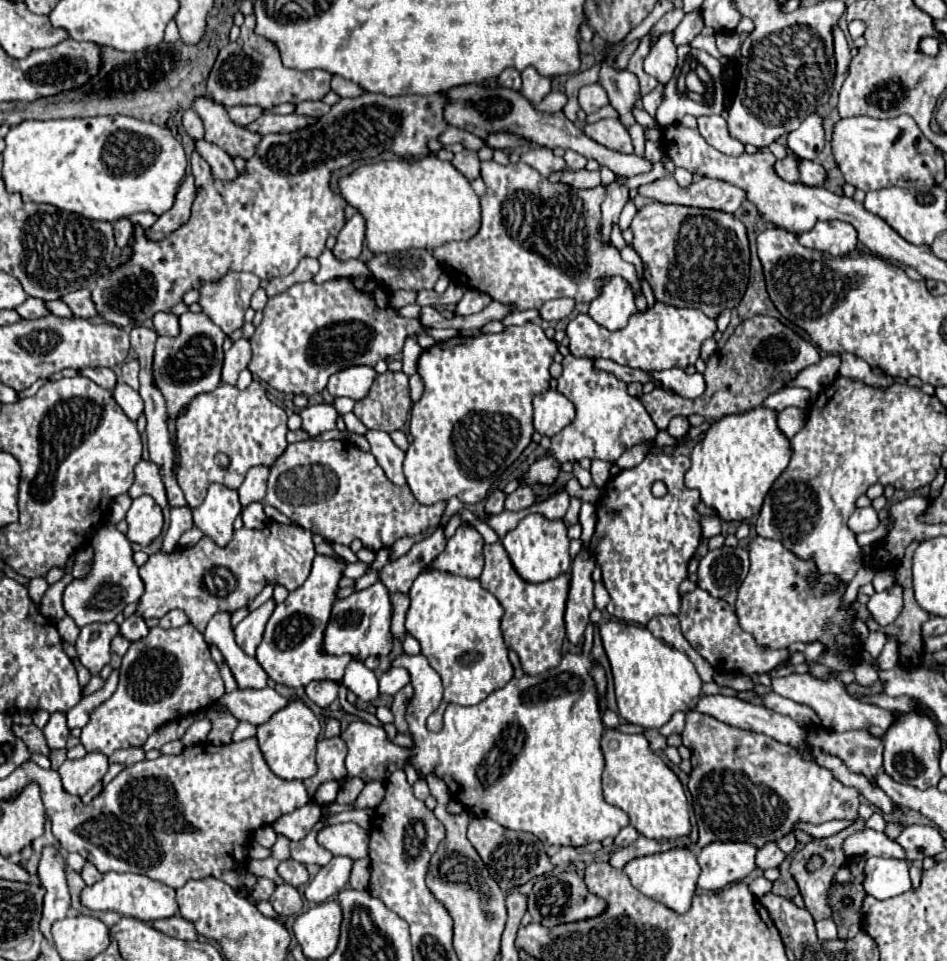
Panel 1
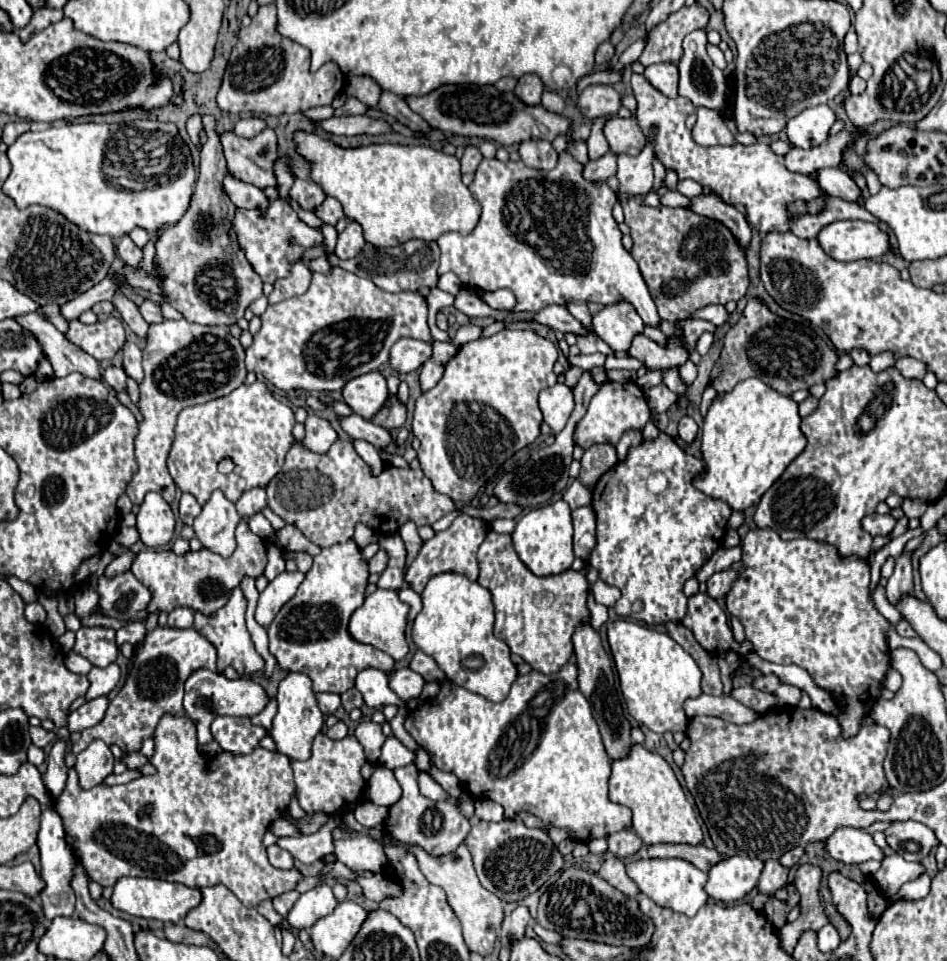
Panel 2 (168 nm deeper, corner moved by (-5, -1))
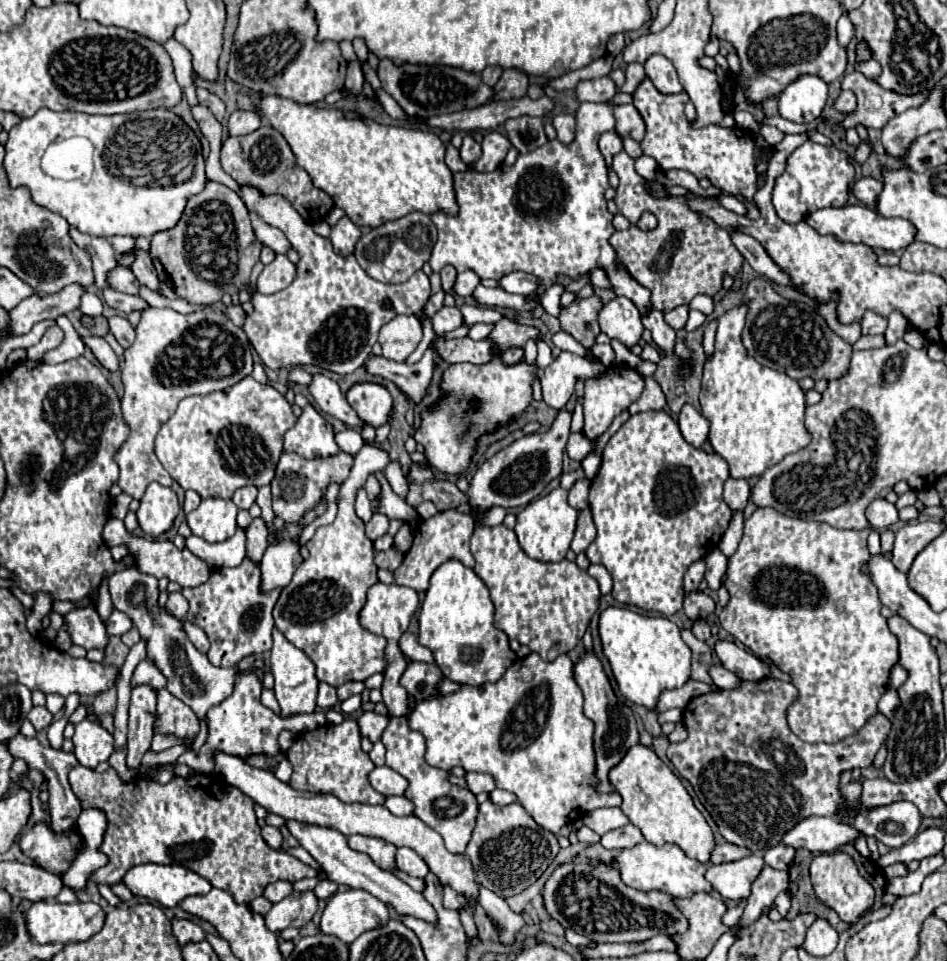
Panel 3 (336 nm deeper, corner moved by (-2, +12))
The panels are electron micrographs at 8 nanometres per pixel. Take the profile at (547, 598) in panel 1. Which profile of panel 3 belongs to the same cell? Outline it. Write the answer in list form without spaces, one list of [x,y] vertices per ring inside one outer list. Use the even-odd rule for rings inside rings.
[[[478,526],[470,540],[472,556],[476,558],[474,572],[484,580],[490,590],[490,598],[494,602],[494,626],[506,632],[508,638],[516,638],[520,644],[528,646],[530,652],[540,654],[544,660],[552,662],[556,656],[566,654],[572,650],[584,636],[590,618],[598,610],[600,602],[600,588],[598,582],[586,572],[576,566],[576,562],[562,560],[562,562],[538,562],[532,560],[516,540],[514,530],[500,526]]]

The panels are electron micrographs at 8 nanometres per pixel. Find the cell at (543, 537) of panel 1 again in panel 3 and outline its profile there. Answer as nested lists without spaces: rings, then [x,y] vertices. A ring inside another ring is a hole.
[[[556,488],[550,494],[530,502],[518,514],[514,532],[518,536],[522,550],[530,558],[542,560],[542,562],[560,562],[566,558],[566,552],[570,548],[574,528],[576,528],[576,516],[578,516],[578,512],[568,504],[568,492],[564,488]]]

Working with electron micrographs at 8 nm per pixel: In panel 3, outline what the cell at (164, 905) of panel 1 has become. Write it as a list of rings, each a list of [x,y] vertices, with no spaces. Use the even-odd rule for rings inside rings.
[[[140,864],[122,880],[134,896],[156,900],[162,908],[178,906],[186,896],[210,892],[210,882],[184,866]]]

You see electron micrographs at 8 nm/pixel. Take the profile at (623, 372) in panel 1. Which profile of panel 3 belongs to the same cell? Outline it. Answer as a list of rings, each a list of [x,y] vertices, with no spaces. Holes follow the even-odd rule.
[[[560,410],[546,434],[536,432],[524,436],[512,442],[508,448],[494,454],[490,460],[486,460],[478,468],[478,472],[470,482],[470,488],[466,490],[466,494],[470,496],[470,504],[476,506],[478,510],[488,510],[492,506],[512,508],[532,502],[546,488],[548,482],[552,482],[556,476],[562,474],[562,458],[570,436],[570,422],[572,422],[572,412]]]

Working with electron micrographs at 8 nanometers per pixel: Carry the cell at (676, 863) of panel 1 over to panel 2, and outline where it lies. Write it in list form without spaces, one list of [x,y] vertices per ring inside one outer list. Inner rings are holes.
[[[635,859],[627,861],[625,869],[643,895],[651,897],[657,905],[669,907],[687,917],[693,917],[709,899],[703,889],[707,883],[707,875],[683,859]]]

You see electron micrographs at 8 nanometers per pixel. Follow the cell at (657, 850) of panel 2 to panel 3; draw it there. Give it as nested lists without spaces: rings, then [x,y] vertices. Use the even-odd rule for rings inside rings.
[[[722,842],[722,844],[716,844],[714,850],[712,850],[712,856],[710,856],[710,864],[722,864],[722,862],[732,862],[732,860],[740,860],[744,856],[752,854],[748,848],[740,848],[736,844],[728,844],[728,842]]]

